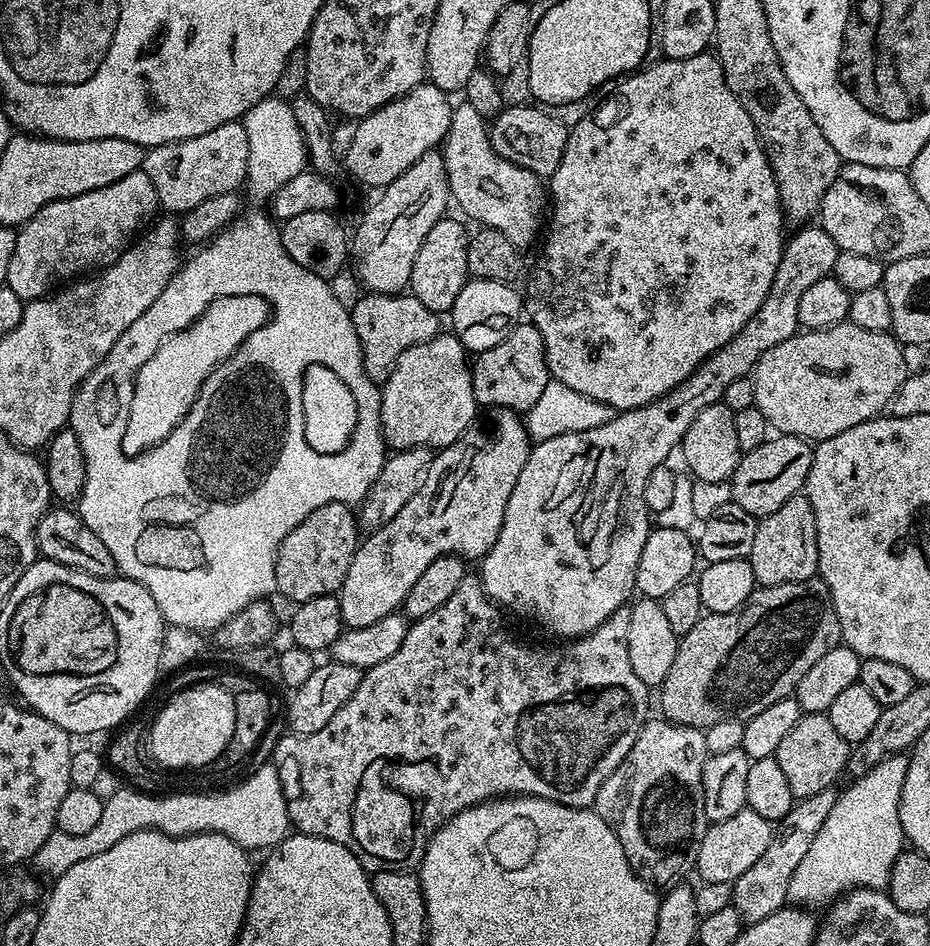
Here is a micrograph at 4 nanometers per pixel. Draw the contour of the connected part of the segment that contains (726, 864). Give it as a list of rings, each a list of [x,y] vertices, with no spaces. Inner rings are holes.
[[[745,807],[734,818],[726,818],[726,822],[709,823],[706,834],[698,846],[698,858],[694,869],[695,875],[700,875],[703,883],[728,883],[738,879],[770,846],[774,835],[773,821],[762,818],[762,814],[754,814],[754,810]]]

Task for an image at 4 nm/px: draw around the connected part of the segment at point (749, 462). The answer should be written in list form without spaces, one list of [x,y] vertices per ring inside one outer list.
[[[776,434],[758,446],[758,450],[743,453],[730,481],[732,500],[754,517],[763,518],[774,514],[782,502],[803,489],[810,474],[813,451],[813,445],[800,436]]]

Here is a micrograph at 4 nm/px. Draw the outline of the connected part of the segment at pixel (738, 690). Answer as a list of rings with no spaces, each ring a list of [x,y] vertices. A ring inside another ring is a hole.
[[[813,578],[802,582],[786,582],[769,588],[757,586],[739,612],[707,613],[701,616],[700,621],[692,627],[690,634],[679,637],[674,654],[674,663],[670,665],[670,674],[666,674],[666,678],[658,685],[658,692],[660,692],[659,715],[671,724],[681,724],[687,728],[699,728],[701,730],[726,716],[733,716],[735,720],[749,720],[754,718],[754,714],[762,714],[762,710],[766,710],[766,706],[774,706],[774,702],[789,699],[795,693],[798,682],[802,682],[804,675],[809,672],[810,666],[814,666],[814,662],[819,662],[825,654],[830,654],[830,650],[834,650],[839,643],[841,643],[841,638],[838,614],[834,614],[830,590],[824,580]]]

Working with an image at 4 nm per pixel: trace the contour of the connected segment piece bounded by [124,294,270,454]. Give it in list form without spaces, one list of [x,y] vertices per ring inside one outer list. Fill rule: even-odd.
[[[234,294],[233,296],[223,296],[214,298],[210,306],[199,318],[193,322],[189,328],[184,328],[181,332],[175,332],[173,336],[164,337],[164,341],[158,346],[158,350],[138,370],[136,375],[136,385],[134,386],[134,398],[130,406],[128,415],[128,425],[124,435],[124,446],[129,453],[139,454],[147,452],[150,448],[163,445],[164,439],[168,435],[173,435],[174,430],[184,418],[194,402],[199,398],[199,390],[206,382],[207,376],[224,360],[230,358],[232,354],[246,340],[250,334],[254,334],[268,320],[270,309],[268,302],[260,296],[254,294]]]

